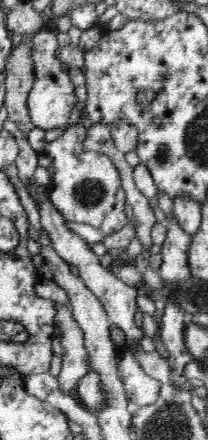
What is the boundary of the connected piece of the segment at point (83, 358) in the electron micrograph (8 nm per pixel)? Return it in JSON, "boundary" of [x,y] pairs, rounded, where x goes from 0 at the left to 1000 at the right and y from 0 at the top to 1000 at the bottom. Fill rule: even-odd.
{"boundary":[[[327,695],[264,700],[260,741],[288,752],[288,782],[308,791],[279,875],[303,895],[356,893],[375,864],[433,845],[428,805],[404,786],[404,759]]]}

